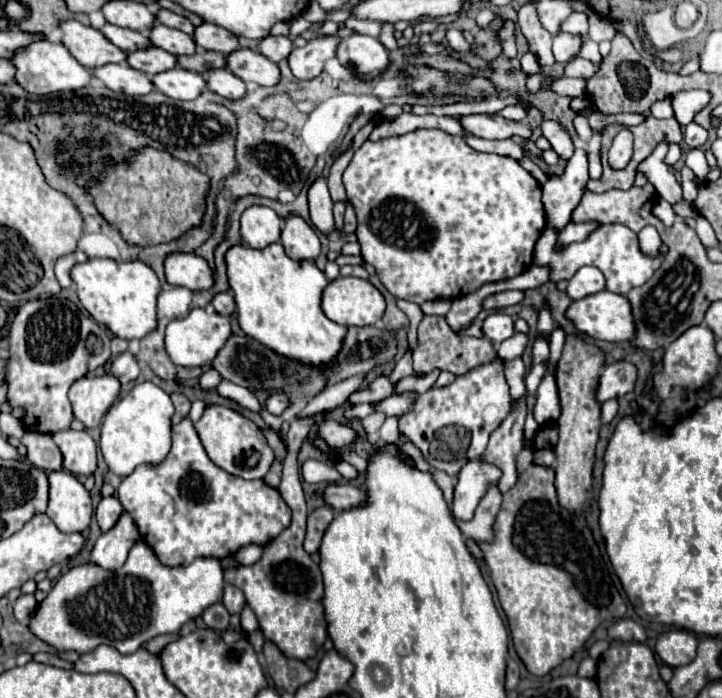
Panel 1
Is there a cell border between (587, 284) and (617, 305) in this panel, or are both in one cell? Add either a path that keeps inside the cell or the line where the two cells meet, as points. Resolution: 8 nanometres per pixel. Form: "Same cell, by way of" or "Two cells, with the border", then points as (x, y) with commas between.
Two cells, with the border (573, 301), (581, 300), (581, 298), (592, 296), (593, 294), (596, 294), (597, 292), (602, 292), (606, 289)

